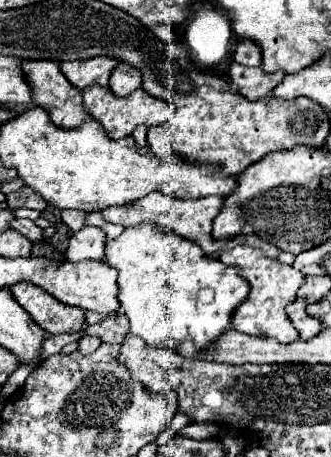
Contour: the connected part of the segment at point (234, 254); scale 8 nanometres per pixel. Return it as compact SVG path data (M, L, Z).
M235 246L231 250L225 250L219 256L221 262L231 264L235 268L239 268L239 274L249 282L251 292L249 298L239 306L237 312L233 312L233 328L245 334L253 334L253 336L269 336L269 338L277 338L279 342L293 342L299 338L297 330L293 328L285 306L291 304L297 296L297 290L301 288L301 284L305 282L305 276L295 270L293 266L281 264L275 258L265 256L261 250L251 248L251 246Z

